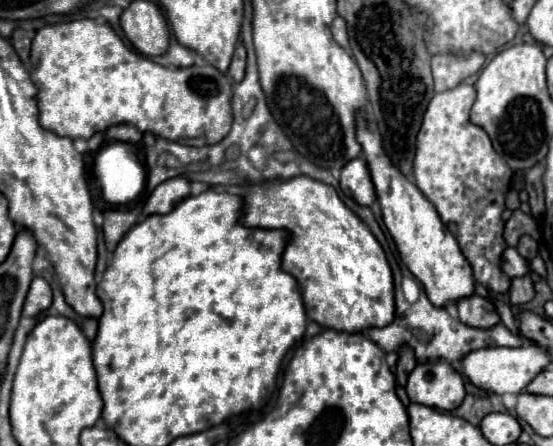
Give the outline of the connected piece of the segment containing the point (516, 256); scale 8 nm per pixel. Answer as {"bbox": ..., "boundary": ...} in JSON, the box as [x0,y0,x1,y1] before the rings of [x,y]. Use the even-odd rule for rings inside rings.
{"bbox":[501,248,529,278],"boundary":[[[505,248],[501,268],[509,278],[517,278],[517,276],[525,276],[529,272],[529,262],[515,248]]]}

